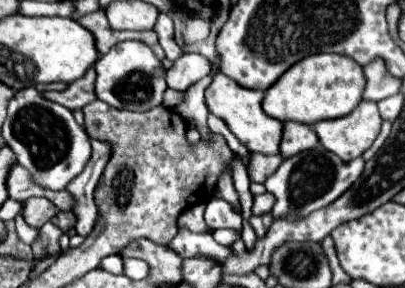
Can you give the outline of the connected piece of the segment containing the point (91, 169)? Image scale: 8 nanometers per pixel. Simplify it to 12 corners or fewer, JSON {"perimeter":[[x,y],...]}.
{"perimeter":[[92,139],[90,161],[66,185],[74,229],[86,237],[96,223],[96,183],[110,161],[110,143]]}

